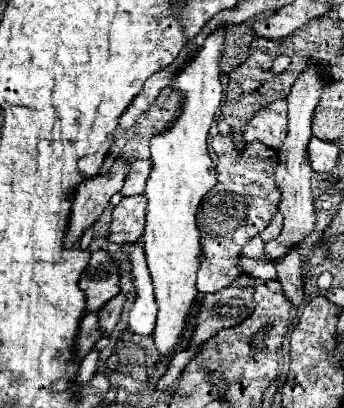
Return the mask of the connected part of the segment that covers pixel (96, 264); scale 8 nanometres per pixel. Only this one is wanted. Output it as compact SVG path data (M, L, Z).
M96 249L88 267L80 277L80 289L86 293L86 309L100 311L112 297L120 293L120 271L114 259Z

